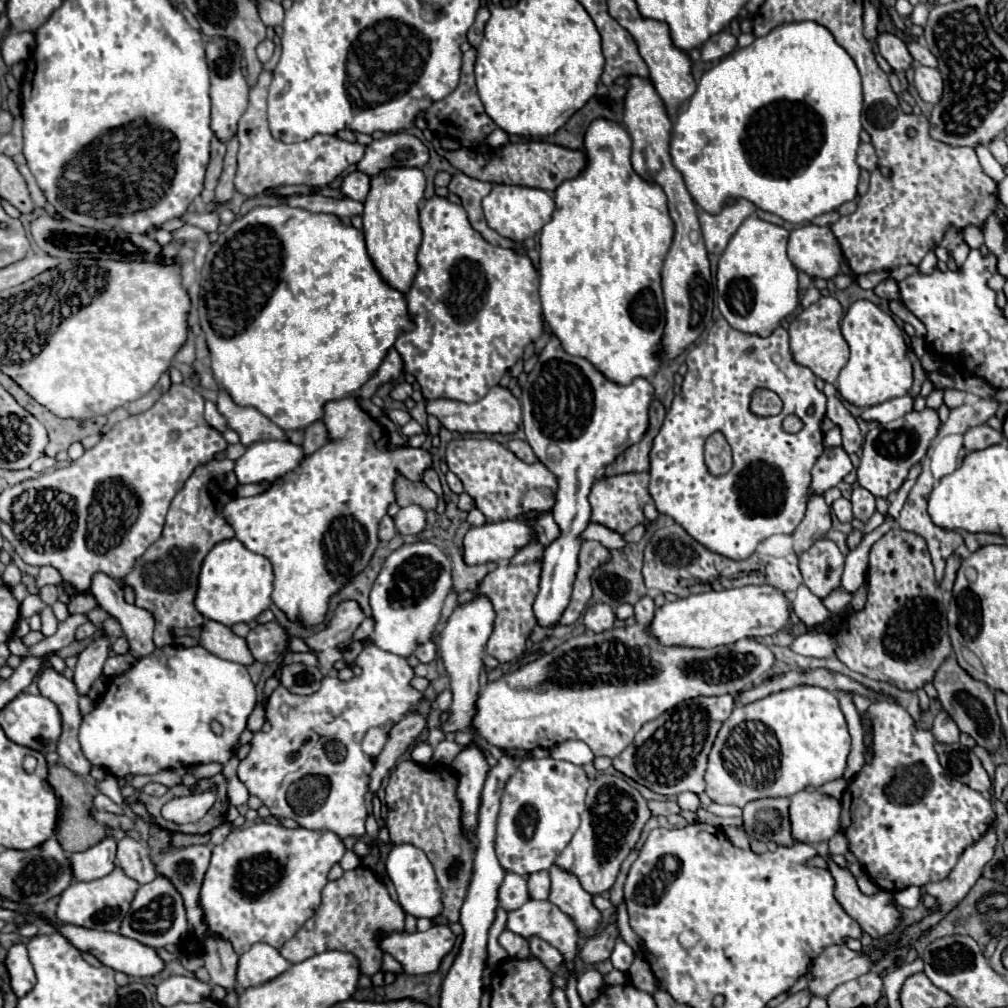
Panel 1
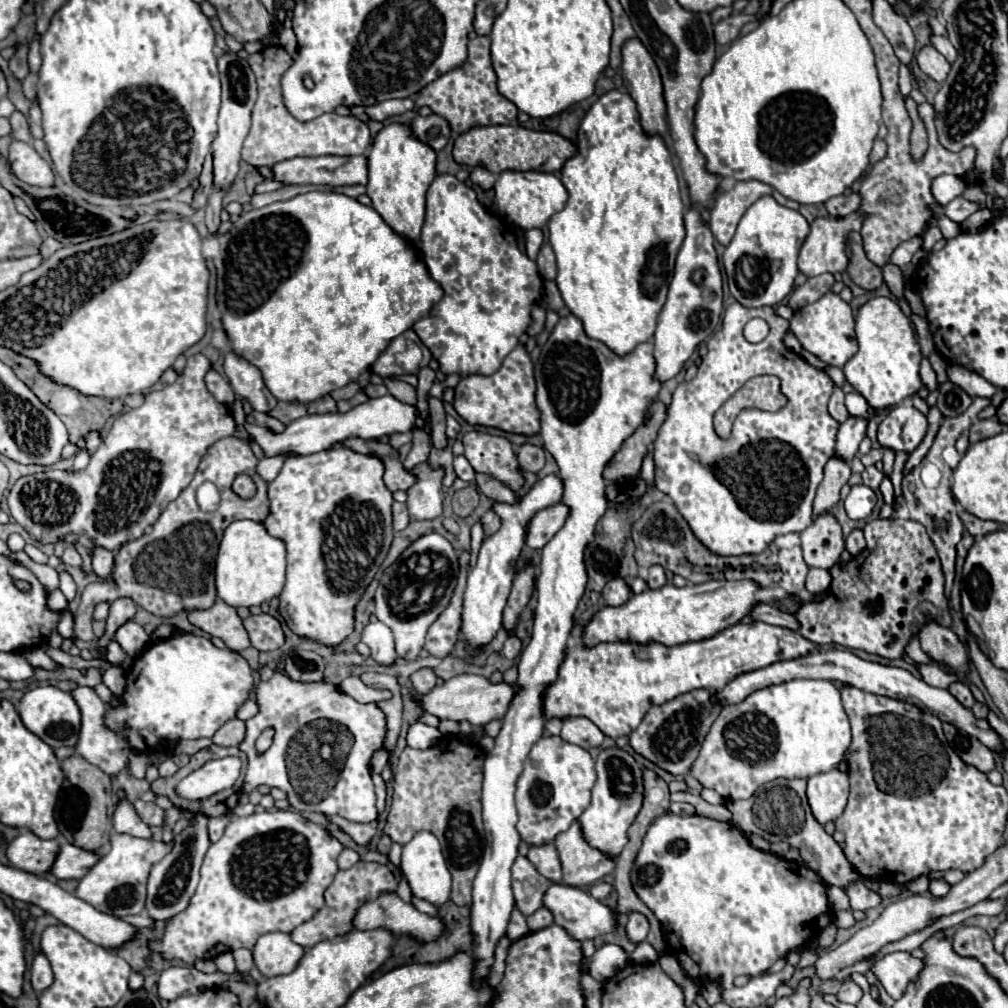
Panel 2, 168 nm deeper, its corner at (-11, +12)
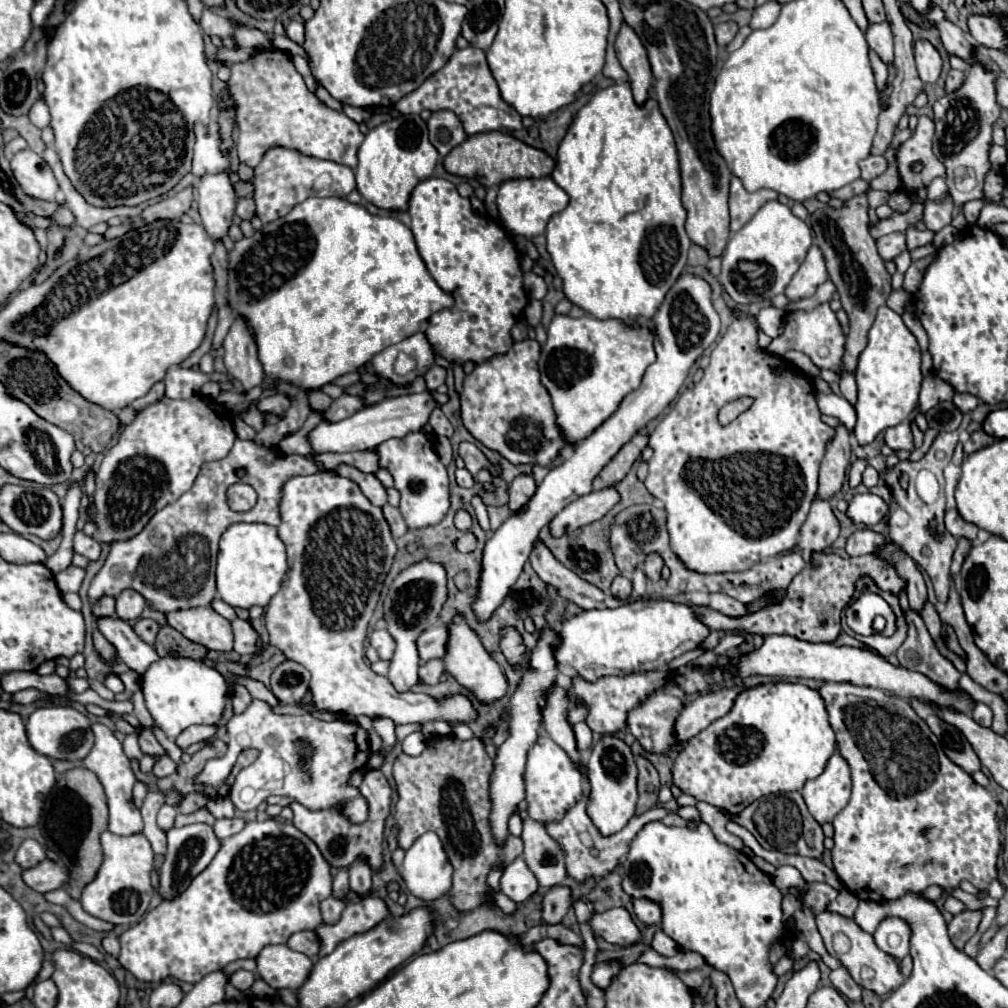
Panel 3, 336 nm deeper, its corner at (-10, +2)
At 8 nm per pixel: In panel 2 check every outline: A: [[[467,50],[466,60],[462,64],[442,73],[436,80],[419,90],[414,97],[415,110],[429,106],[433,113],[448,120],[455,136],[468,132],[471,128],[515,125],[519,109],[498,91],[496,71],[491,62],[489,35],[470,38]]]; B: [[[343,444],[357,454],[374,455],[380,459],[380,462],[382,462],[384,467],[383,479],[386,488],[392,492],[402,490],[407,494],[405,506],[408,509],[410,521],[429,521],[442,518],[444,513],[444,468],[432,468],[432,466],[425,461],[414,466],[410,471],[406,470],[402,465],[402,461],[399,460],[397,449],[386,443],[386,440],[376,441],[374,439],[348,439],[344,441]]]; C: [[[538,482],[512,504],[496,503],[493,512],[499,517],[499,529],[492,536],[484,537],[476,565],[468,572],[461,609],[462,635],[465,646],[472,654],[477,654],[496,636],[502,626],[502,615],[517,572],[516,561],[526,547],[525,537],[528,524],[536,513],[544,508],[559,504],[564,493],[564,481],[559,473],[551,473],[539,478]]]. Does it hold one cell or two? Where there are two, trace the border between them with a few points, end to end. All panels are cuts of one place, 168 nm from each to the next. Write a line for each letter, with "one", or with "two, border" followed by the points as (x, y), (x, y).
A: one
B: two, border (410, 471), (414, 481), (407, 488), (407, 491)
C: one

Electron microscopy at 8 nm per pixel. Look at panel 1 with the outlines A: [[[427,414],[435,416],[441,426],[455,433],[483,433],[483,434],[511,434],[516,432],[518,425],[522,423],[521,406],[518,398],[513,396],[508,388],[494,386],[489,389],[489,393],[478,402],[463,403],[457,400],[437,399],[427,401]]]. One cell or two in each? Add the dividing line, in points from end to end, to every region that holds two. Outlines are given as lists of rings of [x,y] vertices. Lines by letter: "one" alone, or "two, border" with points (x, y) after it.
A: one

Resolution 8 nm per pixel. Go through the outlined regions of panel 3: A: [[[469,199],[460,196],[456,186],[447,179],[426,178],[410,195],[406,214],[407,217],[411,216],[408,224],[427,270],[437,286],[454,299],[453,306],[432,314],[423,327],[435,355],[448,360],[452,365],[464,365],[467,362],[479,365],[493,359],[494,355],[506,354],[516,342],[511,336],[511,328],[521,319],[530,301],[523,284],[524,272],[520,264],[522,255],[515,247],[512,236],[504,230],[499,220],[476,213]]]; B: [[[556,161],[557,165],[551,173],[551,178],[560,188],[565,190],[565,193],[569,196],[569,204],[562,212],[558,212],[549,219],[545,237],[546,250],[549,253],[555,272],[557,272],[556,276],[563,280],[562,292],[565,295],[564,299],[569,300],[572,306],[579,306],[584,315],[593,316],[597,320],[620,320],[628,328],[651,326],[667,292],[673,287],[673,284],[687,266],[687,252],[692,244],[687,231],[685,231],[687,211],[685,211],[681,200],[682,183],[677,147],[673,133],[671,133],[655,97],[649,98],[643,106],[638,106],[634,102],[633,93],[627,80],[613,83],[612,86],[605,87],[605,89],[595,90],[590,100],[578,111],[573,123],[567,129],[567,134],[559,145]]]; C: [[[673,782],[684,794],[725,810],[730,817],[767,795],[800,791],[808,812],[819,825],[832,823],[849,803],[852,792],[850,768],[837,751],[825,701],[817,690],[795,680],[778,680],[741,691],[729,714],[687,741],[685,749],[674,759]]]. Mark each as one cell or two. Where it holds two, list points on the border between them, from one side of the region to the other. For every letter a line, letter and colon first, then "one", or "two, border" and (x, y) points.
A: one
B: one
C: two, border (836, 750), (826, 761), (823, 771), (816, 777), (810, 778), (801, 787), (800, 791)

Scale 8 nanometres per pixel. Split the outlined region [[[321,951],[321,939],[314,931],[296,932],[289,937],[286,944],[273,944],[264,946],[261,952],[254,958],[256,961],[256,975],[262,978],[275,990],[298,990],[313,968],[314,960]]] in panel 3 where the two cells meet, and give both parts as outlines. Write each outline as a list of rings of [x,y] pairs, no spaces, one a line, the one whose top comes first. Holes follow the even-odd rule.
[[[314,931],[296,932],[289,937],[286,945],[291,950],[301,952],[301,954],[305,954],[305,956],[312,960],[316,960],[321,951],[321,939],[317,937],[317,933]]]
[[[286,944],[264,946],[254,958],[256,975],[275,990],[298,990],[313,968],[314,960]]]

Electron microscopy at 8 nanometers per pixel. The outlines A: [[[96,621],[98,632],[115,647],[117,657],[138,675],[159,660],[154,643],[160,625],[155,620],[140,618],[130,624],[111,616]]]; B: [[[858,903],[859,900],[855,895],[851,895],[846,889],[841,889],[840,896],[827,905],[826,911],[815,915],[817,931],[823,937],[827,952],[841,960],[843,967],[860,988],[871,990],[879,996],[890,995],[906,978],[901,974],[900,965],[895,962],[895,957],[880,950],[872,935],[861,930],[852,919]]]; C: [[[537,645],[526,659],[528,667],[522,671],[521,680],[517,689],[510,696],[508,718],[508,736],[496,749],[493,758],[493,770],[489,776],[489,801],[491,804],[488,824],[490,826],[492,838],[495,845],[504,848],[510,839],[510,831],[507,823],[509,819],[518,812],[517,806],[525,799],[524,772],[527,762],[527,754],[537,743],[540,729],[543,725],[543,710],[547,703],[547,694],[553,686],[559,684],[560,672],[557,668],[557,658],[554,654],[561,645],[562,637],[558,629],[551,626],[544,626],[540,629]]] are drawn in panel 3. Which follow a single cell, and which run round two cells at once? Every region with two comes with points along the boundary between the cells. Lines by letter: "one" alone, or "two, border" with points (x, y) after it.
A: two, border (133, 624), (132, 629), (144, 641), (153, 646)
B: two, border (826, 911), (831, 910), (851, 919)
C: one

